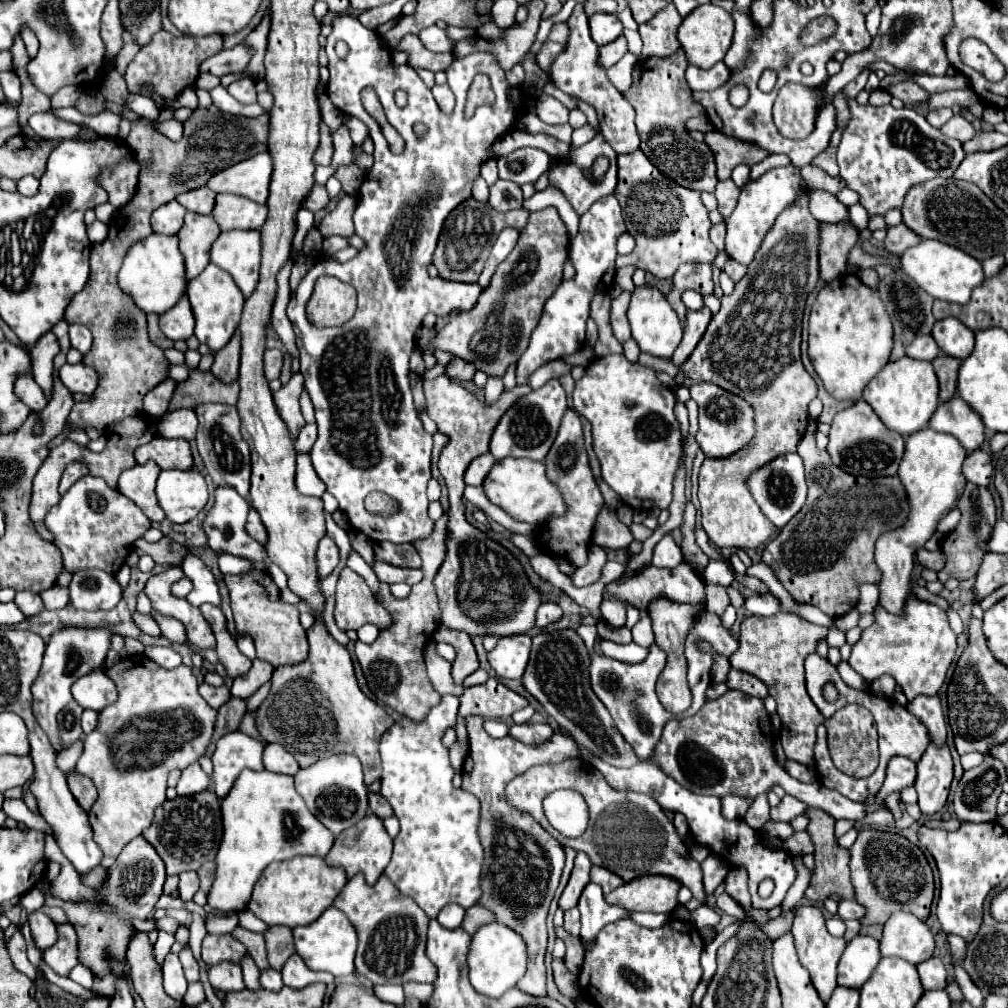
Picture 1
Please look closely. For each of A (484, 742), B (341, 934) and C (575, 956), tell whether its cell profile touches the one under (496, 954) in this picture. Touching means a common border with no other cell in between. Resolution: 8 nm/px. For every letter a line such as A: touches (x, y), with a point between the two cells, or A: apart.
A: touches (524, 943)
B: apart
C: apart

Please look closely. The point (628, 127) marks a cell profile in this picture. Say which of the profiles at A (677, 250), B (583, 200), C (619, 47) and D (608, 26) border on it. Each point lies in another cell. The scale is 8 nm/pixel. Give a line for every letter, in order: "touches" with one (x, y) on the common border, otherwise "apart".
A: touches (628, 153)
B: touches (609, 143)
C: touches (599, 59)
D: touches (590, 33)

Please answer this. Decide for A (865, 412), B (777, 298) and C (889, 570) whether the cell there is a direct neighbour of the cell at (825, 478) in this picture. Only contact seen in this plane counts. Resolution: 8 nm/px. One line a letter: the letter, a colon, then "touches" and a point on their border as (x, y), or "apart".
A: touches (851, 473)
B: touches (800, 442)
C: touches (893, 529)

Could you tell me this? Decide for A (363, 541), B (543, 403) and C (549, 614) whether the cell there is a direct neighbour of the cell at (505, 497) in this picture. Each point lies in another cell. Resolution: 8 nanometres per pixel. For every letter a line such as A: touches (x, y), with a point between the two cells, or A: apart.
A: apart
B: touches (521, 457)
C: apart

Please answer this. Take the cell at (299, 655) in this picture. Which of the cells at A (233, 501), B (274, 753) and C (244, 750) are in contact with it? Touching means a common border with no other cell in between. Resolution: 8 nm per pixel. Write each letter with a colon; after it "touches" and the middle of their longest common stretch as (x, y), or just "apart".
A: touches (259, 561)
B: apart
C: apart

